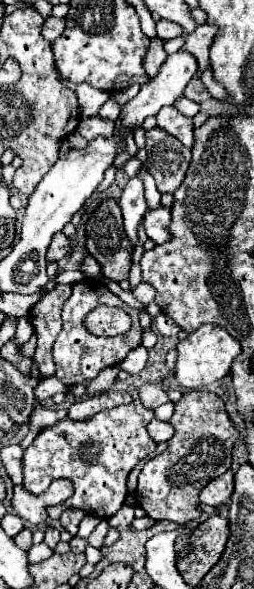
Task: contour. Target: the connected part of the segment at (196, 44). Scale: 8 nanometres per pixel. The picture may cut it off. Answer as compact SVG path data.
M205 23L205 25L197 25L197 29L185 37L183 49L197 57L199 69L209 67L209 45L213 43L215 33L217 33L217 27Z

